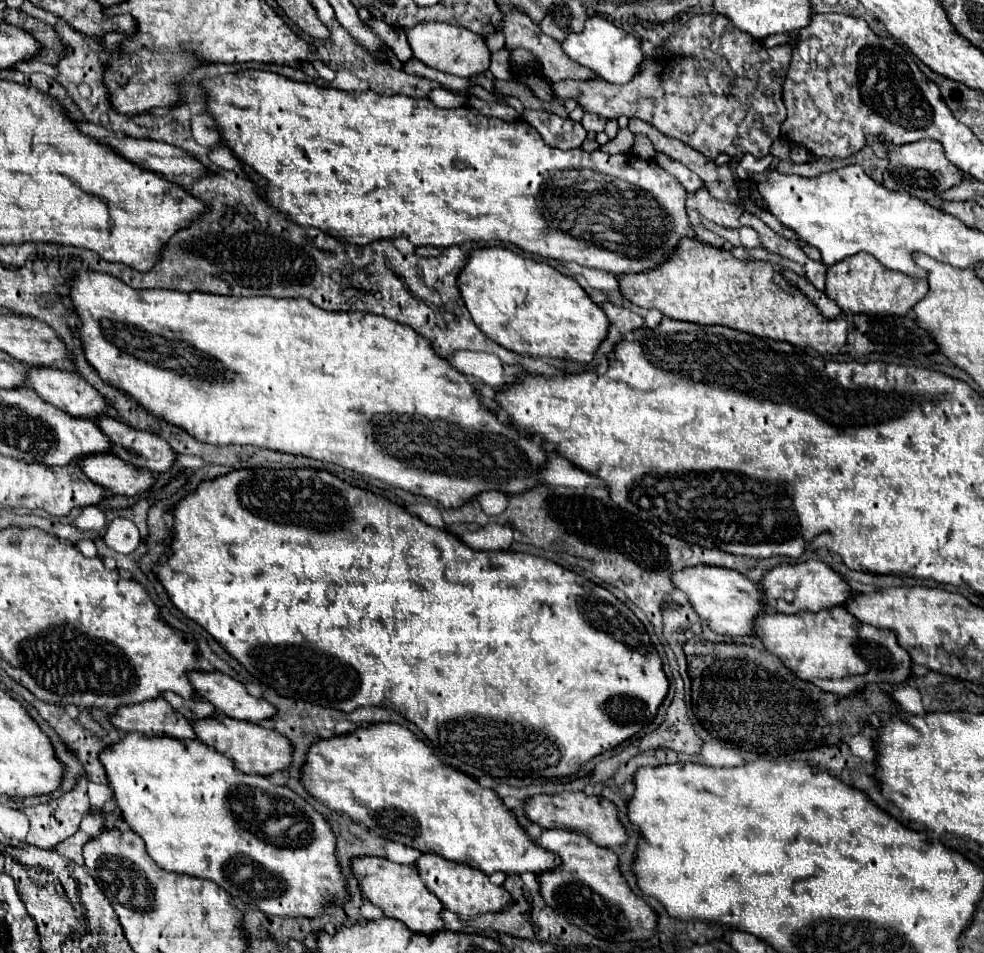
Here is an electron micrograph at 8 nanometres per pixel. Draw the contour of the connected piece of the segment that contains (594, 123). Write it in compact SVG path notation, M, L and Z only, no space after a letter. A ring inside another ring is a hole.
M586 112L584 118L582 118L582 126L590 132L602 132L604 130L604 124L606 124L606 118L598 116L598 114L590 114Z

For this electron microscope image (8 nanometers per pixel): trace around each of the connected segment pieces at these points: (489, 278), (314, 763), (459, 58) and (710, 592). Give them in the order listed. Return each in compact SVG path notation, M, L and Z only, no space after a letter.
M504 246L474 250L458 276L458 286L476 326L490 340L516 354L572 358L588 364L608 336L608 316L574 278Z
M372 724L362 726L346 736L318 740L308 752L308 764L304 768L304 786L320 802L332 810L348 814L358 824L368 826L374 834L402 842L420 852L432 852L446 860L470 864L484 874L504 872L504 874L542 874L558 868L560 856L540 848L528 832L518 824L514 812L504 806L502 798L492 790L478 784L478 780L468 774L440 762L436 754L408 728L400 724Z
M430 22L430 24L416 24L408 32L408 42L412 46L414 56L424 62L430 68L436 68L446 74L470 78L476 74L482 74L490 66L490 50L484 42L482 36L462 28L462 26L452 26L452 24L442 24L442 22Z
M704 564L676 572L672 578L674 578L674 584L678 590L690 594L688 598L690 598L694 610L698 612L698 616L704 622L708 622L708 626L714 632L718 632L722 636L730 636L730 638L754 636L756 616L766 612L764 594L756 582L748 580L740 572L718 568L718 566L704 566Z

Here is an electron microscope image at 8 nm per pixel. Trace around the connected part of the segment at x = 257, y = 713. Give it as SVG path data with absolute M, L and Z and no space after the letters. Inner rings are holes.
M190 672L188 676L196 692L230 718L246 722L262 722L274 718L274 712L278 712L276 706L270 704L268 700L250 696L246 686L228 674Z

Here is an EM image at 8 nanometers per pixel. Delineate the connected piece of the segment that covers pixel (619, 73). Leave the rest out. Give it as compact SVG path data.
M588 18L584 32L580 34L570 34L564 42L562 42L562 50L578 64L590 68L592 72L596 72L596 76L610 80L612 84L626 84L630 82L638 72L640 72L640 64L644 60L642 50L640 50L640 40L634 34L624 32L622 28L614 26L612 22L608 22L606 18Z

